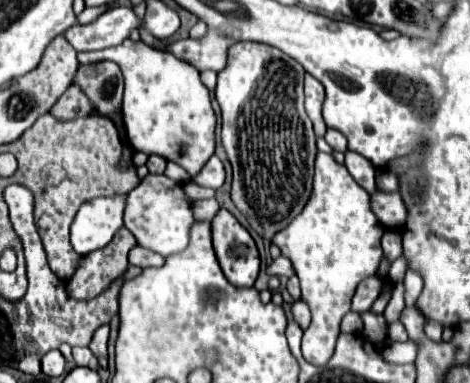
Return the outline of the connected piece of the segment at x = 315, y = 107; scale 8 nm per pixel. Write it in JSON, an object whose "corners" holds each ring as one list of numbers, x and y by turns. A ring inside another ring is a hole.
{"corners":[[307,74,305,76,305,110,313,122,313,128,315,128,315,136,325,136,327,132,327,126,321,118,321,104,323,104,323,98,325,98,325,90,323,86,311,76]]}

